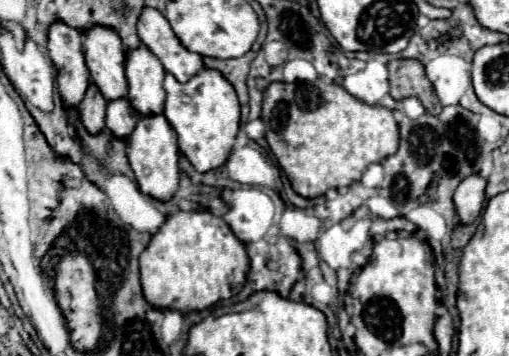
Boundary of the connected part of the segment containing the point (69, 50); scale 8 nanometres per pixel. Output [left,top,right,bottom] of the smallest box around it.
[49,22,89,106]

